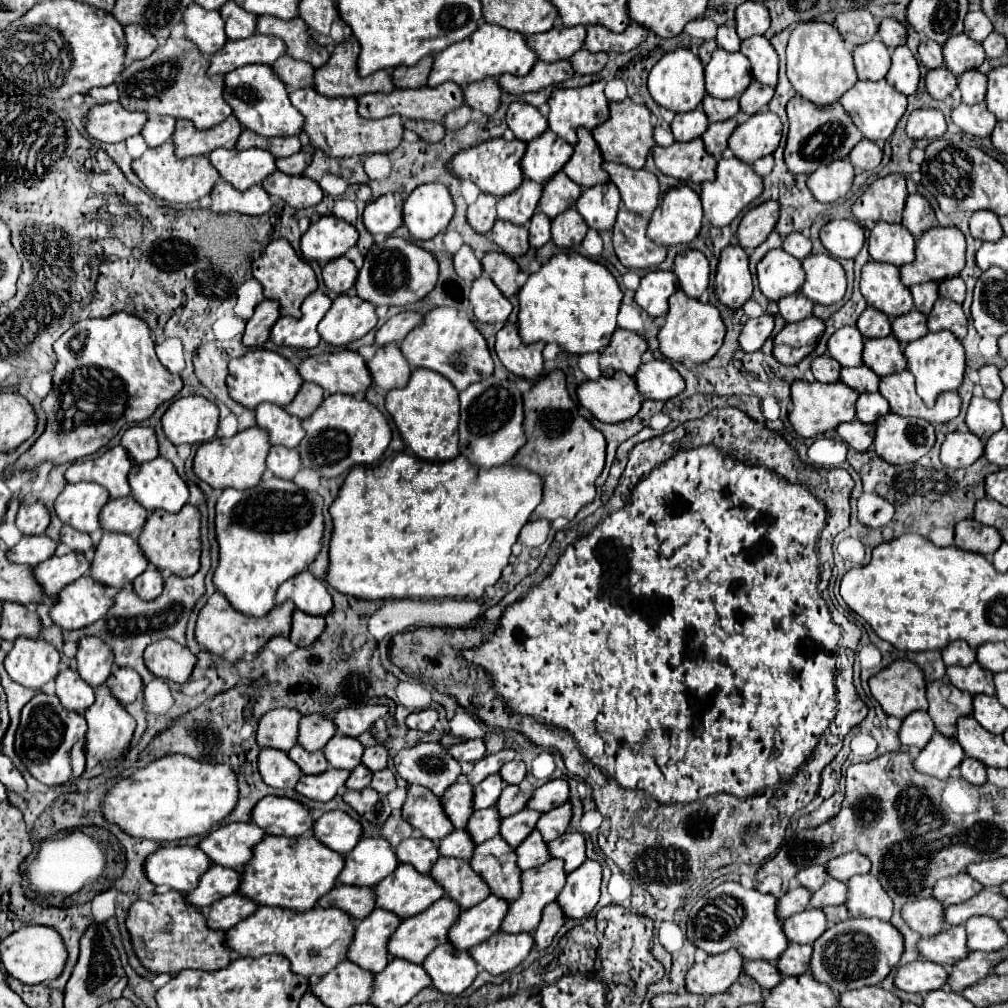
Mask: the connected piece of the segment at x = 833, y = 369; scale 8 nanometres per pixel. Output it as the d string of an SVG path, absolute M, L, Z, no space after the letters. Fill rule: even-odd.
M820 355L812 359L812 373L816 377L816 381L820 383L832 383L840 379L840 363L834 361L830 355Z

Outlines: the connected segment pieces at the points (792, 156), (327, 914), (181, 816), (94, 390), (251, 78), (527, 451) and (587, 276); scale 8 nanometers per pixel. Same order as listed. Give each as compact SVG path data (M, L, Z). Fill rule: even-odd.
M796 95L792 101L788 101L786 111L788 111L790 129L788 129L786 149L784 149L784 161L792 173L810 175L812 171L816 171L816 167L824 163L844 159L848 151L852 151L852 147L862 139L858 127L852 123L852 119L848 119L840 103L818 107Z
M262 905L254 915L246 917L242 923L226 931L226 935L228 947L232 947L240 957L260 957L266 953L278 953L292 963L292 971L296 971L298 975L320 977L348 959L348 947L352 945L354 931L354 919L350 919L346 911L340 911L336 907L294 911Z
M166 755L152 761L132 777L118 781L104 797L102 813L110 823L116 823L122 831L128 831L128 835L164 843L210 833L212 827L220 825L234 811L236 803L238 803L238 773L230 765L204 763L188 755Z
M128 313L78 321L52 347L56 353L54 389L42 399L46 429L14 465L6 467L4 479L16 471L28 471L34 477L46 461L58 467L94 455L122 425L148 419L160 403L170 401L182 389L182 379L158 361L148 325Z
M244 65L224 75L224 83L224 99L234 109L234 115L238 117L242 127L248 127L264 137L286 137L302 133L304 115L290 103L284 81L276 75L270 65Z
M552 371L524 393L524 433L526 445L512 457L512 467L524 467L542 477L542 501L532 519L554 521L558 517L574 519L578 509L596 495L596 479L604 469L606 439L578 413L576 403L566 391L562 371Z
M576 251L556 253L540 271L532 273L518 291L518 333L524 343L556 343L562 351L582 355L602 351L616 325L622 291L614 275L598 261Z

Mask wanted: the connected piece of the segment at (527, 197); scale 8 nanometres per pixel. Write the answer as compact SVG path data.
M524 179L524 183L516 191L498 199L498 219L514 225L526 225L534 215L540 197L542 197L542 185Z

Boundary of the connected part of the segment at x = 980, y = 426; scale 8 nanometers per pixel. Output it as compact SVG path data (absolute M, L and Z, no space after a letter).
M974 397L966 411L966 425L976 437L986 441L992 433L1002 429L1002 413L998 401L986 397Z

